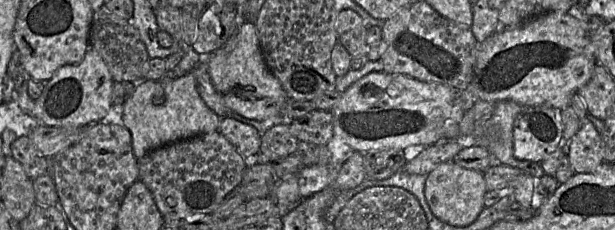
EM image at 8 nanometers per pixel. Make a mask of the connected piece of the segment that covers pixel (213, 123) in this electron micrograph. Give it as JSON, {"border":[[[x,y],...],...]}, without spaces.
{"border":[[[195,71],[170,81],[141,80],[134,92],[125,99],[120,110],[121,123],[129,130],[132,138],[132,149],[137,160],[142,159],[151,150],[160,146],[217,131],[221,117],[213,112],[200,97],[197,90]]]}

